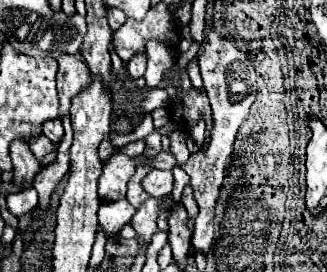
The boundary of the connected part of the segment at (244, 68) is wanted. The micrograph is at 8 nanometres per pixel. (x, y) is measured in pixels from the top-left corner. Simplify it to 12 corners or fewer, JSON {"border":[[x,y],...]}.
{"border":[[212,29],[200,73],[214,117],[182,167],[200,213],[192,245],[214,243],[214,205],[256,97],[252,61]]}

